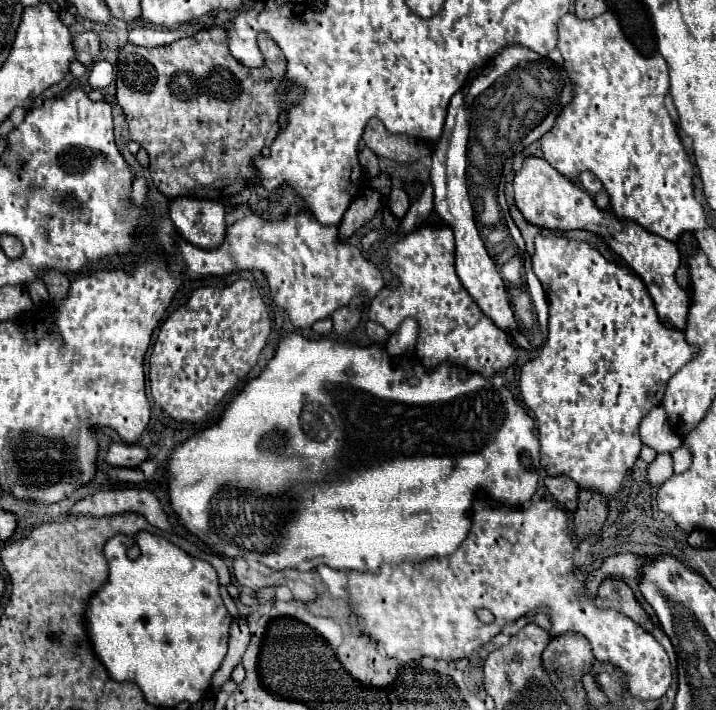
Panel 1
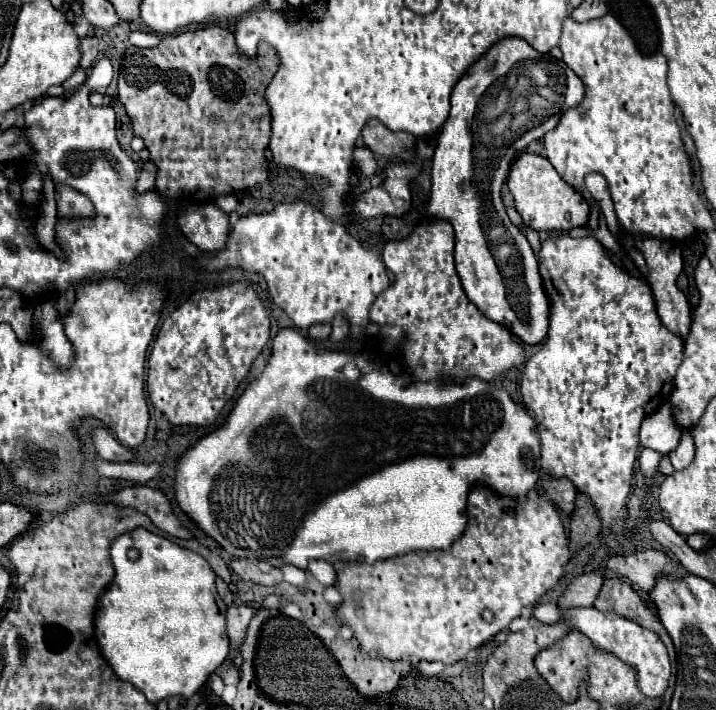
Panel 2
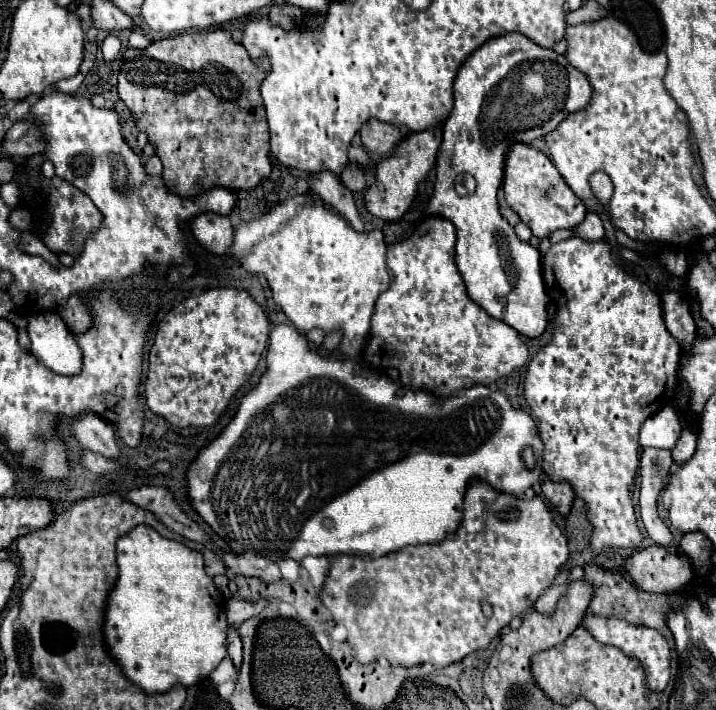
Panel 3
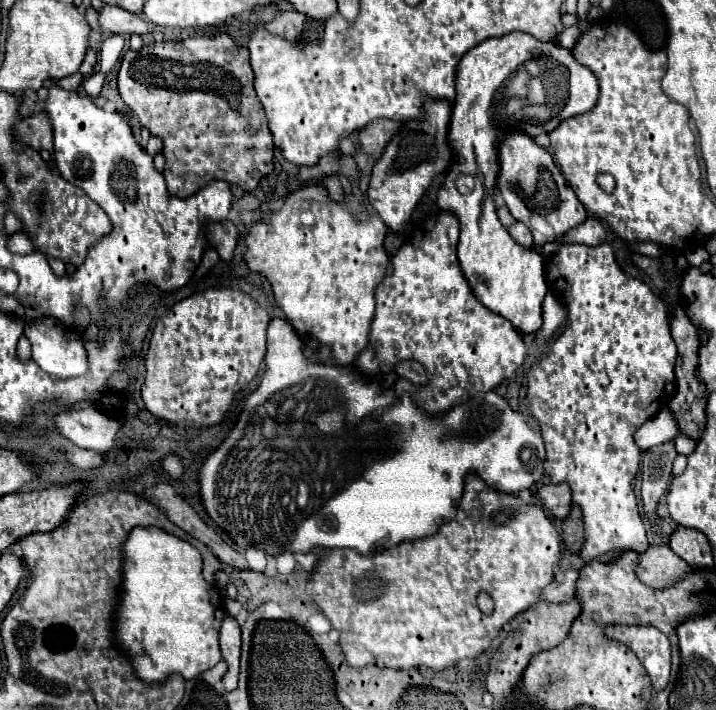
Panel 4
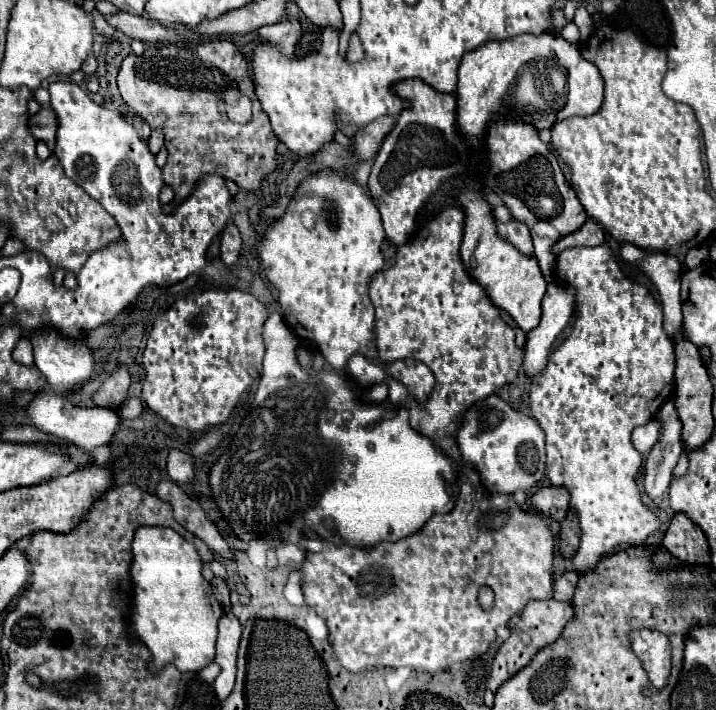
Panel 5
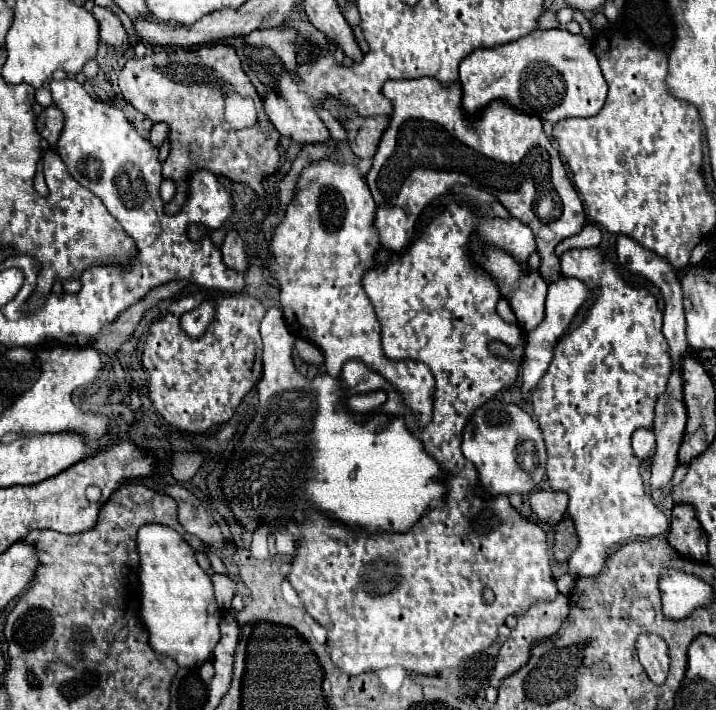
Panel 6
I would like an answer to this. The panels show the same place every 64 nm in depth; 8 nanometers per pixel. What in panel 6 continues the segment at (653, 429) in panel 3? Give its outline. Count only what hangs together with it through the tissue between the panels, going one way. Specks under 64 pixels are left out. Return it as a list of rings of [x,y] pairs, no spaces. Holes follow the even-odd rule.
[[[640,428],[632,434],[632,448],[640,460],[646,460],[650,456],[650,452],[654,450],[654,446],[656,446],[656,438],[654,438],[652,430]]]

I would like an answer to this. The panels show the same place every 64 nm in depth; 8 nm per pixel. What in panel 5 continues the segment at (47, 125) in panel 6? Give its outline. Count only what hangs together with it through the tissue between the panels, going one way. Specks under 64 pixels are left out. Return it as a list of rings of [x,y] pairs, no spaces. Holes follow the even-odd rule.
[[[42,108],[38,114],[28,118],[30,134],[36,140],[46,142],[50,152],[54,152],[54,142],[56,142],[56,116],[50,108]]]

